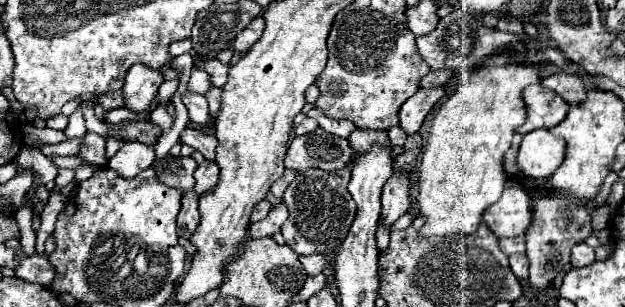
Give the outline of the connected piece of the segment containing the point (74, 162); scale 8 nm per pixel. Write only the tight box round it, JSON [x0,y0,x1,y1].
[50,156,86,168]

